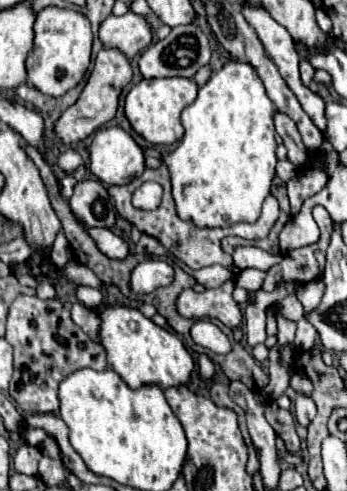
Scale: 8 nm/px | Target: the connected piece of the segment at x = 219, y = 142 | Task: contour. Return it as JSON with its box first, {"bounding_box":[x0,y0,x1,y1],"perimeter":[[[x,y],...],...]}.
{"bounding_box":[146,62,276,228],"perimeter":[[[226,62],[222,66],[222,70],[218,72],[212,72],[210,80],[198,90],[198,98],[188,106],[184,108],[182,112],[182,126],[186,130],[184,138],[180,140],[178,148],[172,150],[172,152],[160,152],[154,148],[146,149],[146,153],[149,156],[156,157],[158,160],[162,160],[162,164],[168,166],[170,174],[172,174],[172,196],[174,196],[174,202],[176,202],[176,212],[182,220],[190,220],[192,224],[198,224],[198,228],[224,228],[224,226],[232,226],[232,224],[238,224],[238,222],[254,222],[258,220],[260,216],[260,206],[264,202],[264,198],[270,194],[270,184],[272,184],[272,178],[274,178],[274,168],[276,168],[276,142],[274,142],[274,122],[272,122],[272,114],[274,114],[274,104],[272,100],[266,96],[266,90],[262,86],[262,80],[256,76],[254,68],[250,64],[240,64],[240,62]]]}

